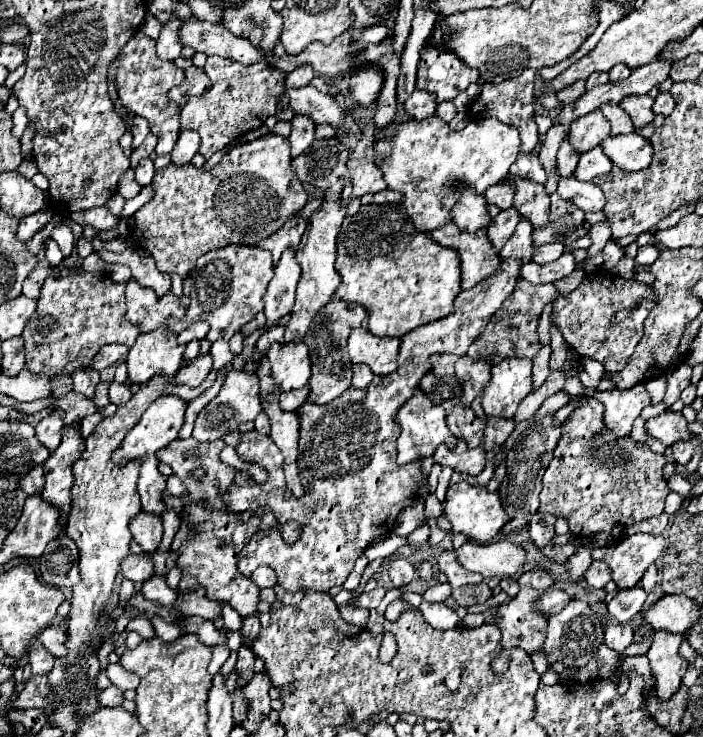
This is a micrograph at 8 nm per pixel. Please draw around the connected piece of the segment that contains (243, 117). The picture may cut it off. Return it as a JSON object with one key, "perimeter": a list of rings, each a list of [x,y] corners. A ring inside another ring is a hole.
{"perimeter":[[[207,58],[205,72],[211,80],[211,90],[203,96],[191,98],[181,110],[181,130],[195,130],[201,136],[199,152],[205,158],[211,158],[211,154],[235,138],[241,138],[247,132],[259,128],[269,116],[277,114],[279,106],[287,104],[283,94],[283,76],[277,72],[265,72],[265,68],[269,68],[265,62],[245,66],[229,58]]]}

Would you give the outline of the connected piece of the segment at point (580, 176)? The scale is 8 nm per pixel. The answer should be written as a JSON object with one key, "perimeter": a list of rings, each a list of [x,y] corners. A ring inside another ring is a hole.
{"perimeter":[[[597,146],[591,152],[581,154],[577,170],[575,170],[575,178],[577,180],[593,180],[601,174],[609,174],[611,170],[613,170],[613,162],[609,162],[603,148]]]}

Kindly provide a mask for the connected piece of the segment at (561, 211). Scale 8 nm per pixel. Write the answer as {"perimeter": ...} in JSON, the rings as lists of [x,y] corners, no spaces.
{"perimeter":[[[553,194],[549,224],[541,230],[533,230],[533,242],[535,246],[539,246],[545,242],[565,240],[565,236],[581,224],[583,224],[583,210],[573,206],[573,202],[565,202],[559,194]]]}

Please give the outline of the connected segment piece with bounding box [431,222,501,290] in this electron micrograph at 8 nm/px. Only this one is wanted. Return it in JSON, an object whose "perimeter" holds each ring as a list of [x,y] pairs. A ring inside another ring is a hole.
{"perimeter":[[[451,222],[449,226],[435,230],[431,236],[441,246],[457,250],[461,260],[461,290],[473,288],[475,284],[493,276],[501,266],[497,250],[489,242],[485,230],[473,236],[463,232],[461,236],[461,230]]]}

